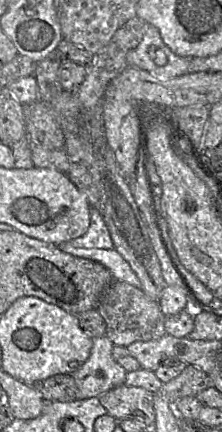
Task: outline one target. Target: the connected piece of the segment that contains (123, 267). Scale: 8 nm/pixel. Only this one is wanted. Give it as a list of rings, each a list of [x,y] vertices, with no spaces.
[[[68,242],[57,247],[65,253],[76,257],[90,259],[105,265],[114,280],[129,283],[142,290],[142,284],[129,263],[115,249],[76,248]]]

